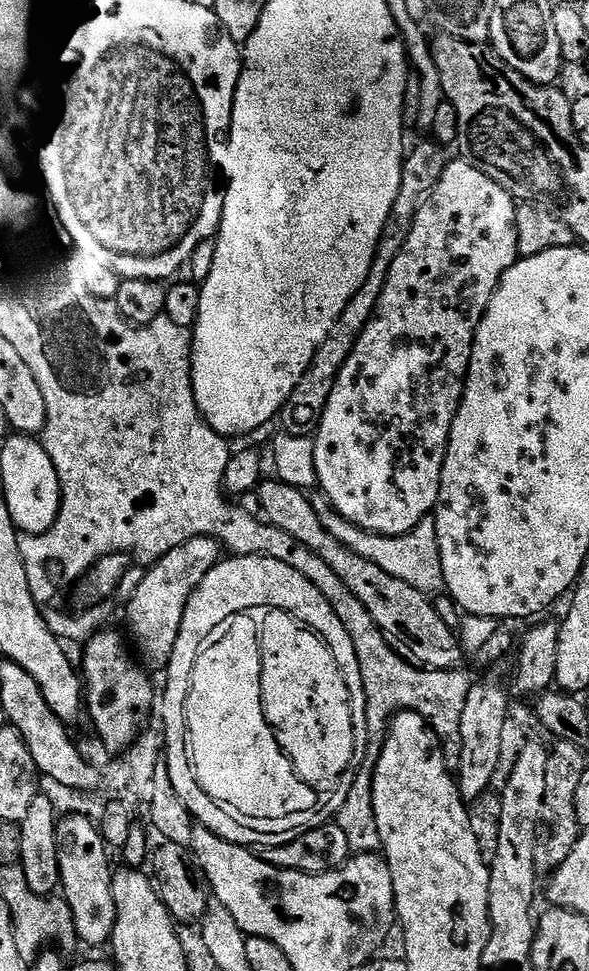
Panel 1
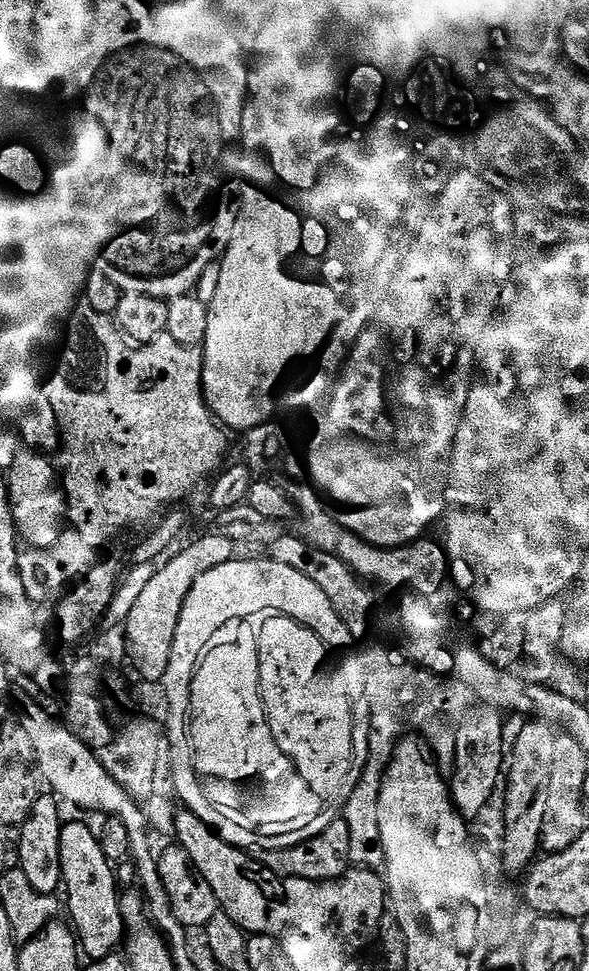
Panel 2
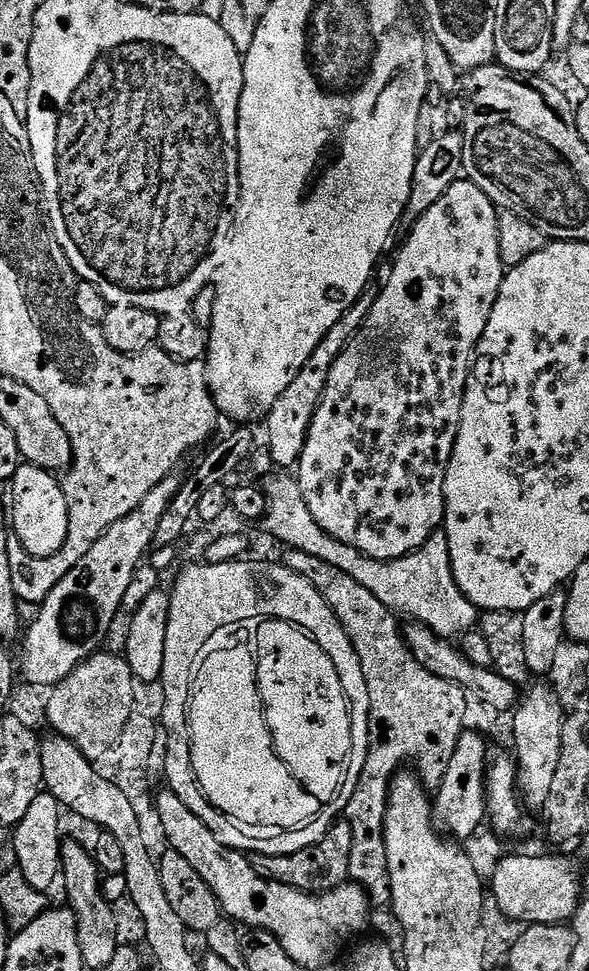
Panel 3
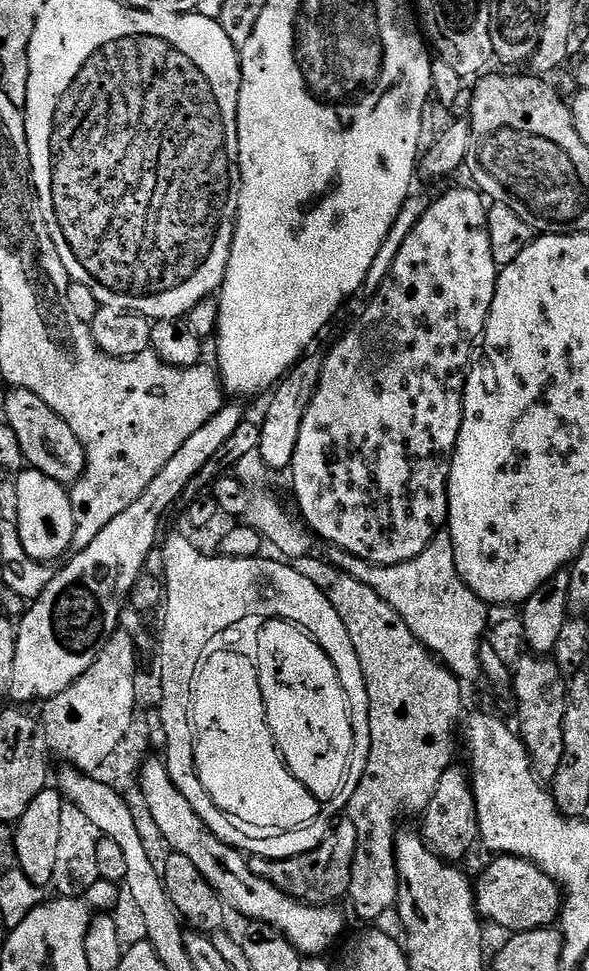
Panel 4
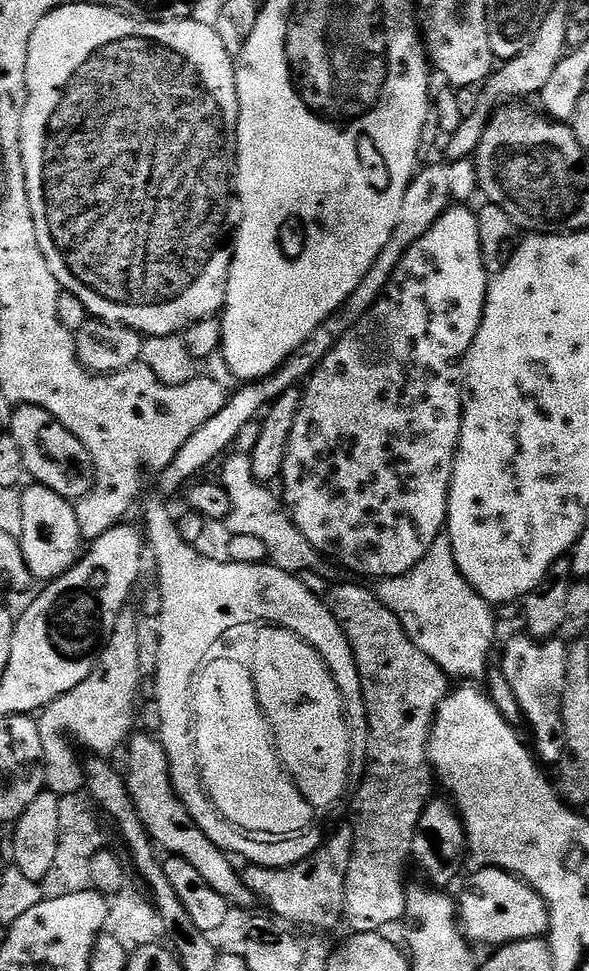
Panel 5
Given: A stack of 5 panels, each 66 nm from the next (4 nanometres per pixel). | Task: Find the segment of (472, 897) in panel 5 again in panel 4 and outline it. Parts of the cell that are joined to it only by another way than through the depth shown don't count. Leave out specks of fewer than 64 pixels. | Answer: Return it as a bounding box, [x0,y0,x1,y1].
[474,855,562,934]

